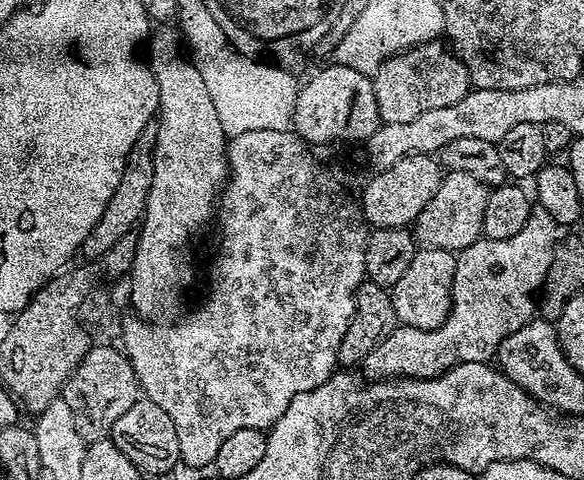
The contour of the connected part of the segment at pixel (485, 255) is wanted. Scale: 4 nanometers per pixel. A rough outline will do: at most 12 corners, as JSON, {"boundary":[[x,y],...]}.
{"boundary":[[560,227],[457,254],[439,329],[394,329],[361,372],[429,379],[489,362],[535,316]]}

